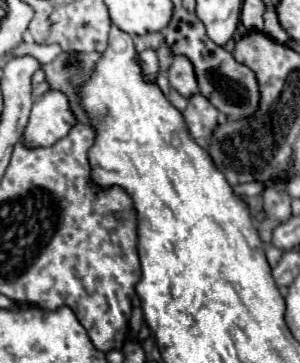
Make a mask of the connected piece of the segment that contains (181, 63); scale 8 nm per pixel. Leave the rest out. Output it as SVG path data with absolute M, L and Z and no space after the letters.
M174 56L174 62L168 70L168 78L170 78L170 86L184 98L190 98L198 92L194 68L188 62L188 58L184 58L184 56Z

